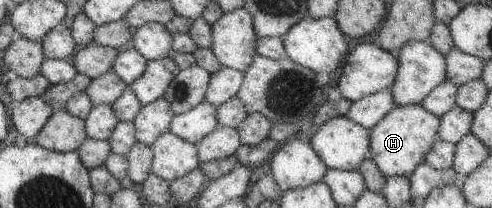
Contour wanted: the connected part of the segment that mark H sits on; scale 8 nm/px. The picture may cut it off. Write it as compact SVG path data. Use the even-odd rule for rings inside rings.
M421 104L393 106L373 127L367 129L369 158L384 176L408 176L414 167L424 163L429 147L436 140L439 117L425 111Z

